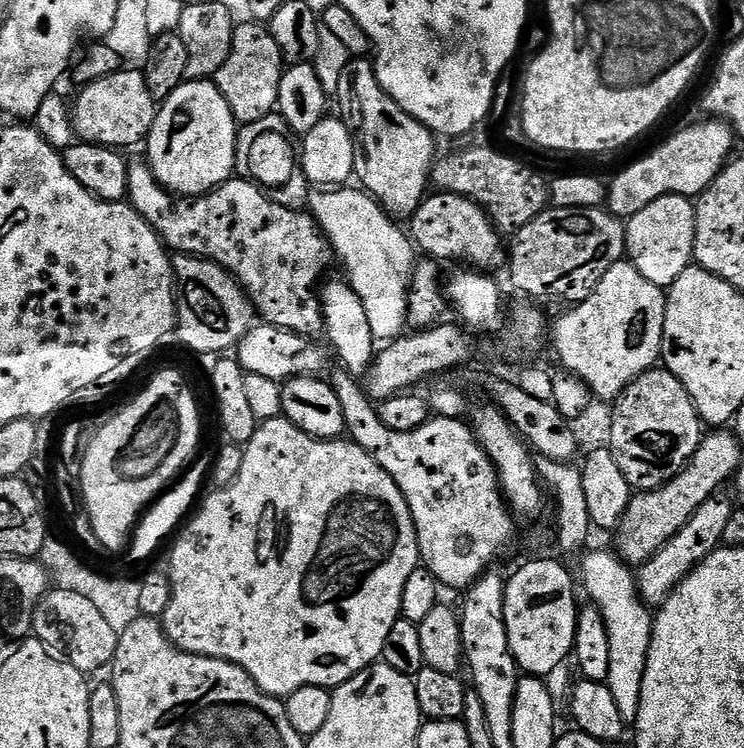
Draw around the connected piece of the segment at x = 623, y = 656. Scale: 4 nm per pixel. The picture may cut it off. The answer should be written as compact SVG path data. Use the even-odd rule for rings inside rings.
M585 551L584 556L580 560L580 576L578 572L578 580L584 583L584 588L588 591L588 600L591 601L595 608L601 612L602 618L605 620L606 624L606 633L607 637L610 640L610 666L609 666L609 676L607 678L608 689L610 690L610 694L614 694L614 703L617 704L618 710L622 713L622 718L624 719L625 725L632 726L635 725L636 715L638 714L638 702L640 701L640 695L642 694L642 674L646 672L646 658L650 654L650 638L652 637L652 622L654 619L653 613L650 611L650 608L647 604L645 604L641 597L640 592L637 588L637 577L634 575L633 569L628 567L624 562L617 556L614 555L611 551L608 552L588 552Z

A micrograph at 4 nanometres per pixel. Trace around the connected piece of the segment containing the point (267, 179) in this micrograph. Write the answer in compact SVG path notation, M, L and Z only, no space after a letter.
M278 114L243 125L236 138L236 172L239 179L249 180L265 192L270 202L283 208L300 210L305 207L310 185L300 168L297 145L292 145L291 139L288 123Z

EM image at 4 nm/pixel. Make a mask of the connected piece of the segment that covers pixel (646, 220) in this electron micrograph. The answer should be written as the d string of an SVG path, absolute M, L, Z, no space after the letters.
M663 196L646 210L638 210L626 224L626 256L633 266L654 282L654 286L667 290L676 281L678 274L686 270L696 254L694 238L696 237L696 205L687 196Z

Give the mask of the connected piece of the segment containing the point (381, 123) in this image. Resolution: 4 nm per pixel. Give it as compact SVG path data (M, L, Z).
M349 59L346 70L342 70L342 78L338 82L338 90L334 96L335 99L340 99L341 113L339 112L339 115L354 133L358 149L355 179L359 181L368 195L373 196L380 203L381 208L388 213L389 217L411 217L430 188L432 165L438 159L437 137L425 124L418 122L410 114L406 114L406 110L402 110L402 106L398 106L398 102L394 102L384 93L382 86L376 80L376 69L371 59Z

